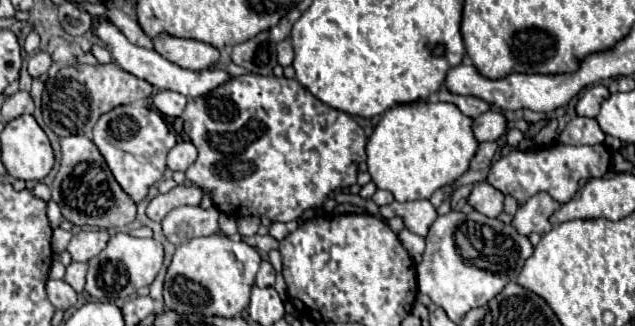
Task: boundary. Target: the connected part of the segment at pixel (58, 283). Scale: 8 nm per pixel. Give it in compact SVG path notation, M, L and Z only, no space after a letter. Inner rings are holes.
M49 280L47 282L47 298L55 308L67 310L69 306L73 306L77 302L77 292L63 280Z

